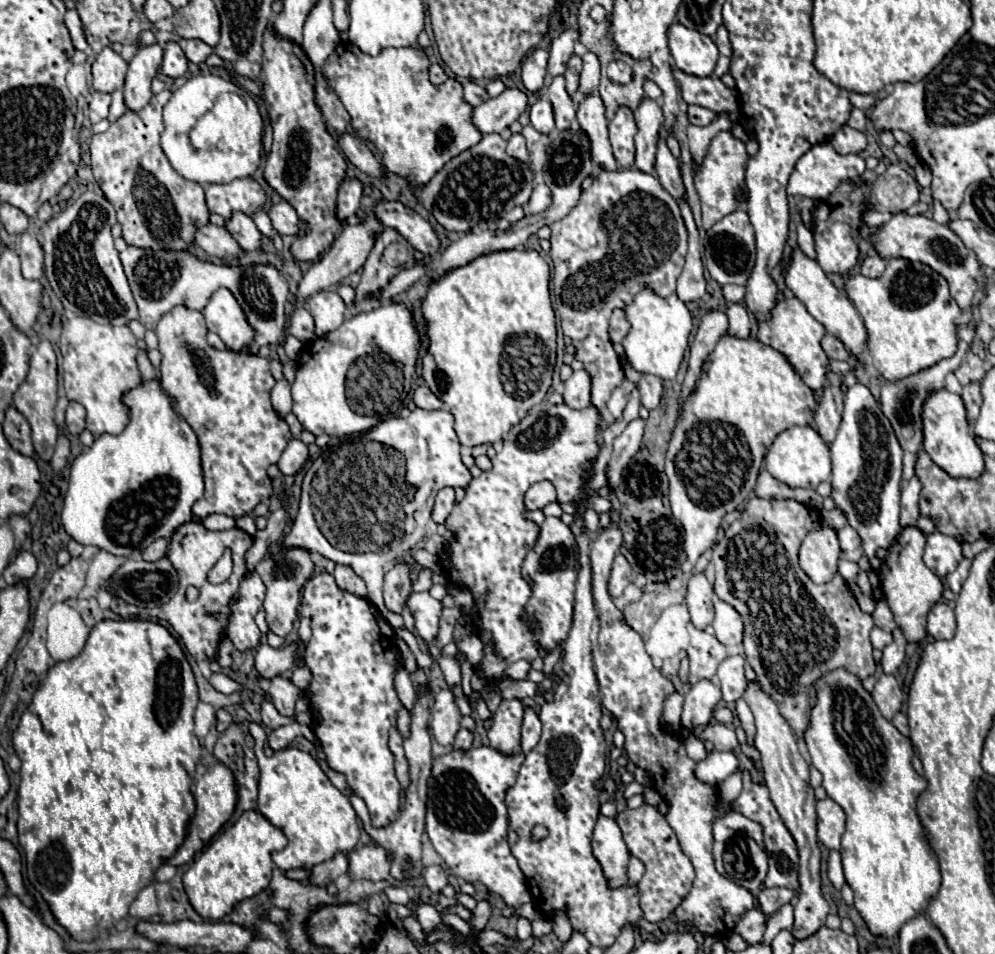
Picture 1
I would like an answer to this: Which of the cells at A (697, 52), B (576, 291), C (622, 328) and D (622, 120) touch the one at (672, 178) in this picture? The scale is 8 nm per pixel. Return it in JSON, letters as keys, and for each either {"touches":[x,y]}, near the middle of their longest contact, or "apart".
{"A":"apart","B":{"touches":[666,191]},"C":"apart","D":"apart"}

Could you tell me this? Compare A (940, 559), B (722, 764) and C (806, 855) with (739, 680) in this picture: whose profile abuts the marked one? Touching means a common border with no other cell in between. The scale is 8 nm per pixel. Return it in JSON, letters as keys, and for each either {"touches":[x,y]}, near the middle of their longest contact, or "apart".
{"A":"apart","B":"apart","C":{"touches":[745,688]}}

